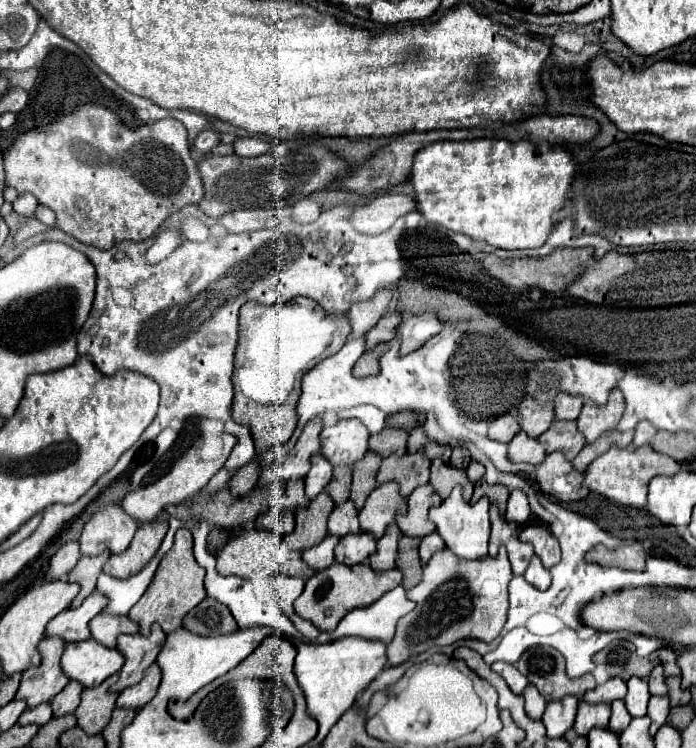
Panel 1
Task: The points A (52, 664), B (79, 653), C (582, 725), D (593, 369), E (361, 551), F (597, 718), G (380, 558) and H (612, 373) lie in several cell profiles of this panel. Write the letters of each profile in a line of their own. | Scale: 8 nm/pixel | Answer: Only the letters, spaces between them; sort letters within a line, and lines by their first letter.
A
B
C F
D H
E
G

